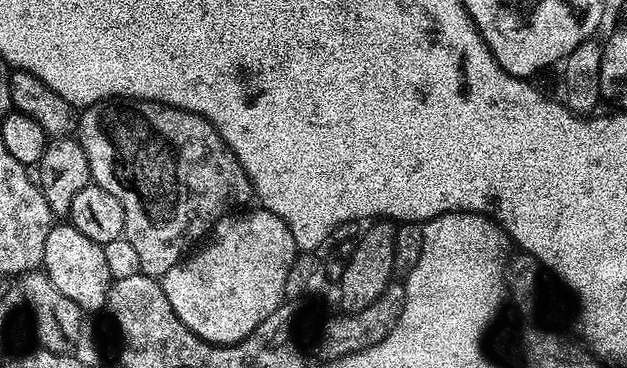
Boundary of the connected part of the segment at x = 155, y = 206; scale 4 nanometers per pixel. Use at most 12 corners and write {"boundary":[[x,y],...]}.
{"boundary":[[149,100],[79,113],[91,183],[163,278],[253,199],[205,116]]}

